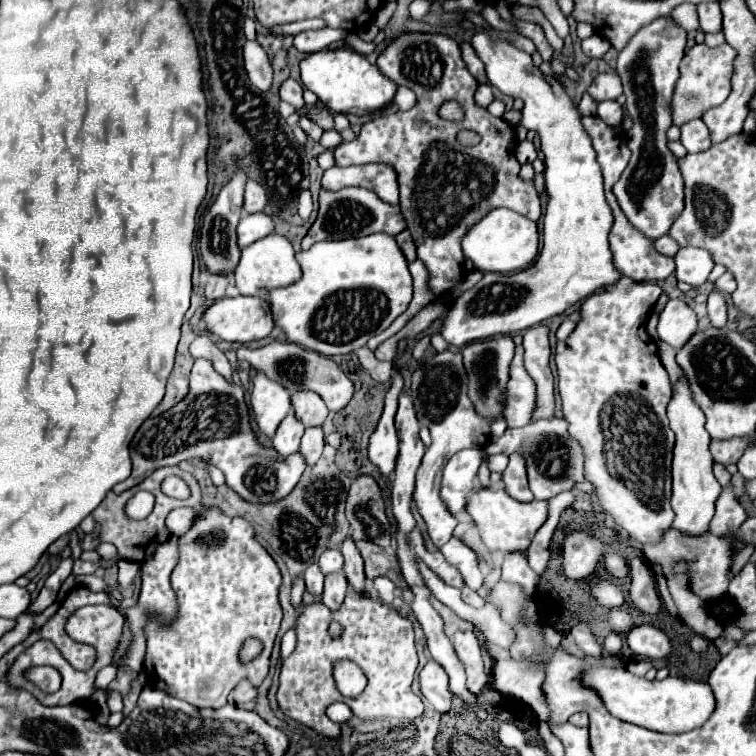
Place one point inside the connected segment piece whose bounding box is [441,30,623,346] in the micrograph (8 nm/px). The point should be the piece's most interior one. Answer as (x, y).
(575, 261)

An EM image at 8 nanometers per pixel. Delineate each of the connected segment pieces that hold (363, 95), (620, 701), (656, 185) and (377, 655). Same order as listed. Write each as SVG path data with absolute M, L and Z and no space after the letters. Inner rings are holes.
M325 48L307 54L301 60L301 82L305 84L305 88L317 94L319 102L323 102L329 110L343 114L357 114L357 116L371 114L373 110L387 106L397 90L395 82L385 78L377 66L369 64L365 56L357 54L351 48L337 48L337 50Z
M587 668L585 674L581 674L581 680L591 686L593 690L599 692L599 696L603 698L607 710L631 724L643 726L647 730L655 730L655 732L665 732L665 734L681 734L681 732L689 732L693 728L699 728L701 724L705 724L709 720L709 716L713 714L715 708L715 696L713 690L709 688L707 682L697 682L697 680L689 680L689 678L679 678L679 676L667 676L665 680L645 680L645 678L637 678L633 674L629 674L625 668L613 670L613 668Z
M663 16L641 26L617 58L617 74L623 82L623 94L627 96L625 106L633 120L633 128L627 130L631 160L613 186L613 194L627 220L643 232L643 236L653 240L665 236L683 212L683 178L677 158L667 146L667 130L673 124L671 96L679 78L679 62L685 54L685 46L687 32L671 16Z
M347 588L347 596L343 600L341 607L335 612L328 609L321 600L305 604L301 608L301 612L297 614L295 620L295 634L297 634L297 646L293 650L291 656L287 656L281 664L281 672L279 672L279 688L277 688L277 704L279 710L295 720L301 722L305 726L309 726L311 730L315 730L317 734L325 736L327 740L339 740L341 738L341 728L337 728L335 722L331 722L325 714L327 706L335 700L345 700L351 708L357 708L357 718L367 722L367 720L383 720L383 718L401 718L401 720L415 720L417 716L423 714L423 702L411 692L411 682L413 682L413 674L417 670L417 650L415 650L415 632L413 632L413 622L407 620L405 616L401 616L393 606L381 602L381 598L369 594L369 592L349 592ZM337 620L343 626L343 634L341 638L331 638L327 628L329 622ZM337 660L351 660L355 662L367 678L367 686L365 690L357 696L357 698L345 698L343 694L339 694L339 690L335 688L335 680L333 680L333 664Z

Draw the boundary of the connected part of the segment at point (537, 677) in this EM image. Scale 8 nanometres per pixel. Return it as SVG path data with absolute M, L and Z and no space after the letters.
M505 660L505 662L495 662L493 668L493 676L495 676L495 688L503 694L515 696L519 700L523 700L525 704L529 704L533 708L533 712L539 716L539 720L547 720L549 712L547 706L543 704L543 692L541 692L541 682L543 682L543 672L539 672L541 668L533 664L533 668L529 668L529 664L519 664L515 660Z

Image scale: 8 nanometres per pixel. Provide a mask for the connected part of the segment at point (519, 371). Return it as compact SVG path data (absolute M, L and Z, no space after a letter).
M515 348L515 358L511 362L511 374L507 384L507 406L505 418L507 426L525 426L533 420L533 412L537 408L537 390L533 378L523 368L523 348Z

